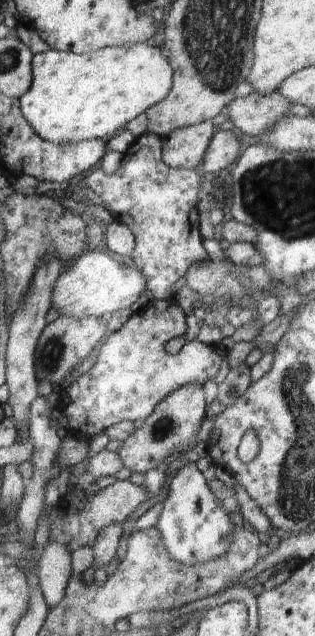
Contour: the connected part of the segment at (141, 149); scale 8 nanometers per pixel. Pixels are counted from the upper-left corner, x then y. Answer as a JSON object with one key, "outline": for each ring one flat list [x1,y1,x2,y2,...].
{"outline":[[146,132,134,138,128,152,124,152,121,164,110,175,99,166,86,173,84,181,106,204,105,208,113,216,114,221,130,228,135,240,135,248,129,261,142,270,146,278,146,287,153,299,164,301,173,298,171,286,186,272,192,264,206,264,210,262,208,252,204,248,200,235,200,214,197,202,197,192,201,188,201,172,199,170,180,170,170,168,162,161,163,138]]}

